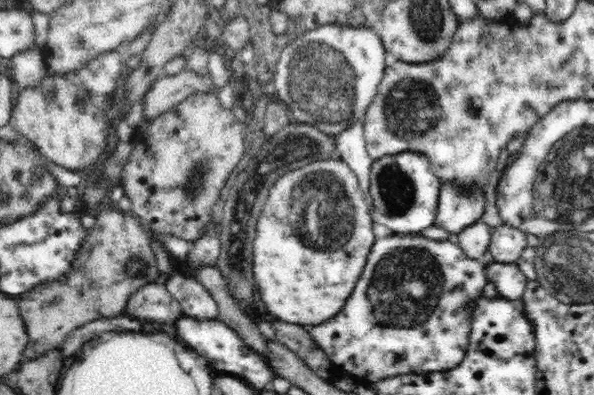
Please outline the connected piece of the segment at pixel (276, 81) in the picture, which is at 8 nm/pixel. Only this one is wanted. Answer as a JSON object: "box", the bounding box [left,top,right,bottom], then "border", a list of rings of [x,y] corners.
{"box":[268,24,391,135],"border":[[[326,24],[318,26],[310,32],[298,34],[297,38],[288,42],[284,48],[280,64],[276,65],[276,76],[269,80],[268,88],[272,99],[279,99],[287,105],[293,121],[308,123],[327,135],[337,135],[351,123],[363,119],[366,108],[373,101],[385,74],[385,68],[391,61],[382,39],[372,28],[352,28],[352,26],[338,26]]]}

